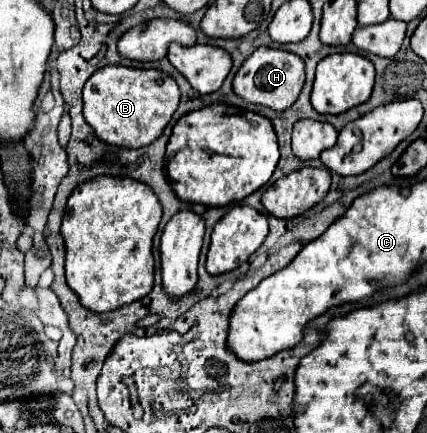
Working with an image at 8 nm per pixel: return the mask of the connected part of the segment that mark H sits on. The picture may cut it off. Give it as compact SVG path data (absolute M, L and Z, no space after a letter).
M258 48L252 56L244 60L244 64L240 66L240 70L236 72L232 80L232 88L236 96L258 106L268 106L276 112L288 110L298 100L302 86L304 86L302 58L292 52L282 52L282 50L272 50L272 48Z

